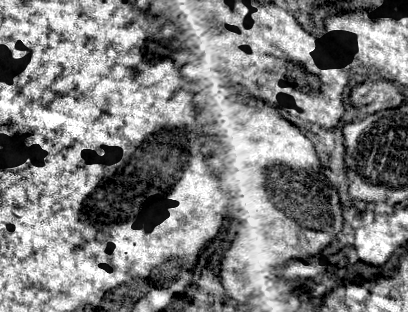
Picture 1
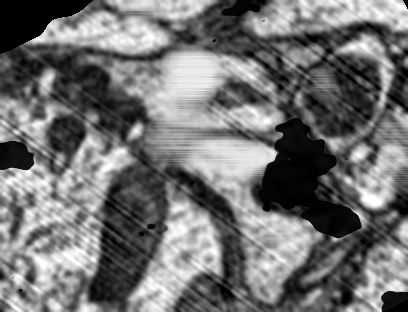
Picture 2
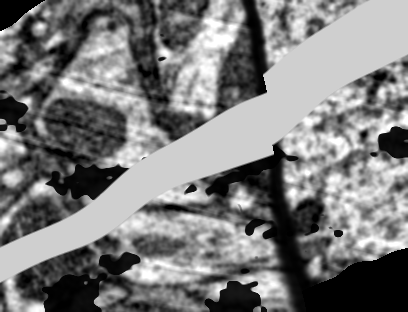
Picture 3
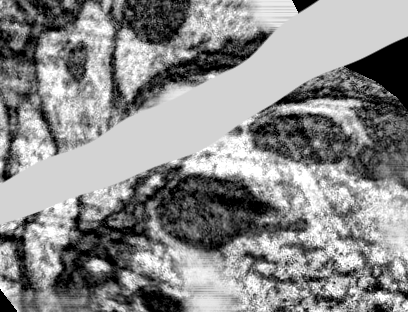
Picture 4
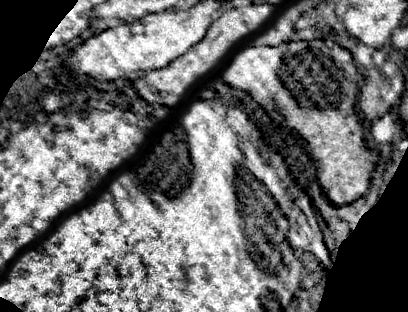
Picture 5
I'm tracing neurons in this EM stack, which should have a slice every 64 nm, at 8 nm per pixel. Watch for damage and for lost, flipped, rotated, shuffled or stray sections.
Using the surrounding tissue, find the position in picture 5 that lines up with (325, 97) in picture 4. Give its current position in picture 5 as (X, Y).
(313, 234)

